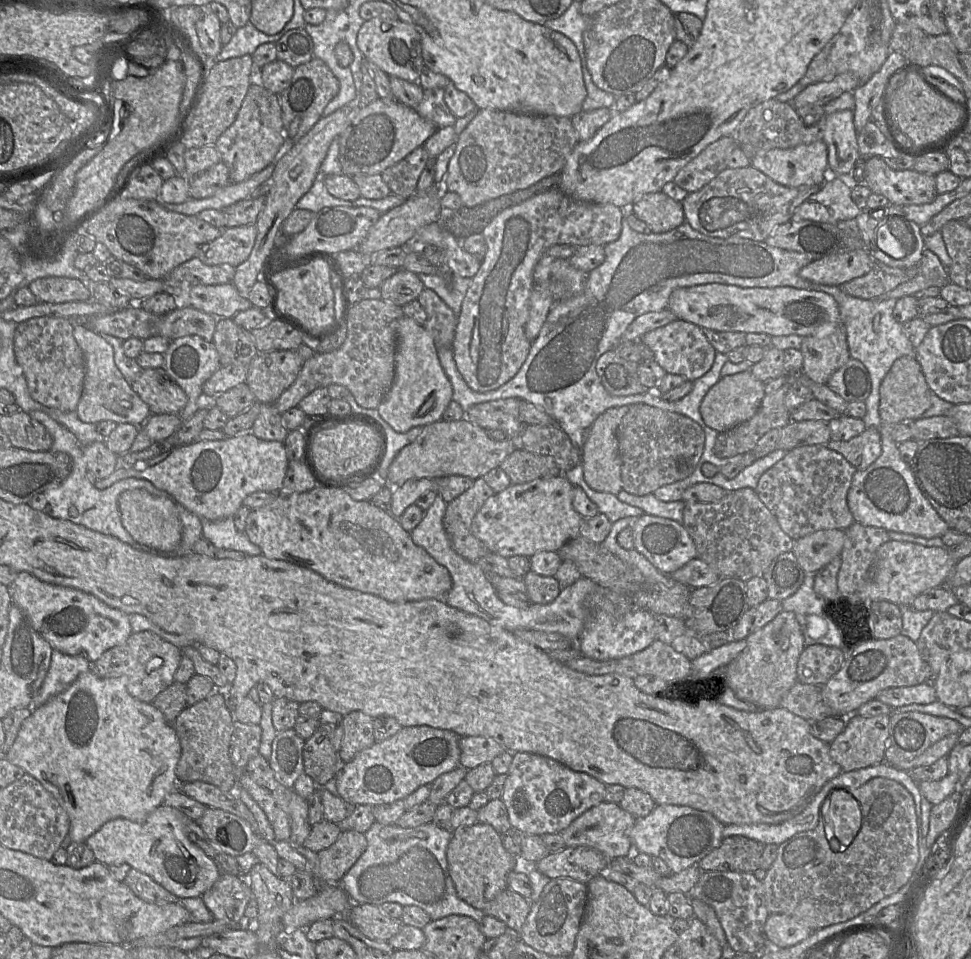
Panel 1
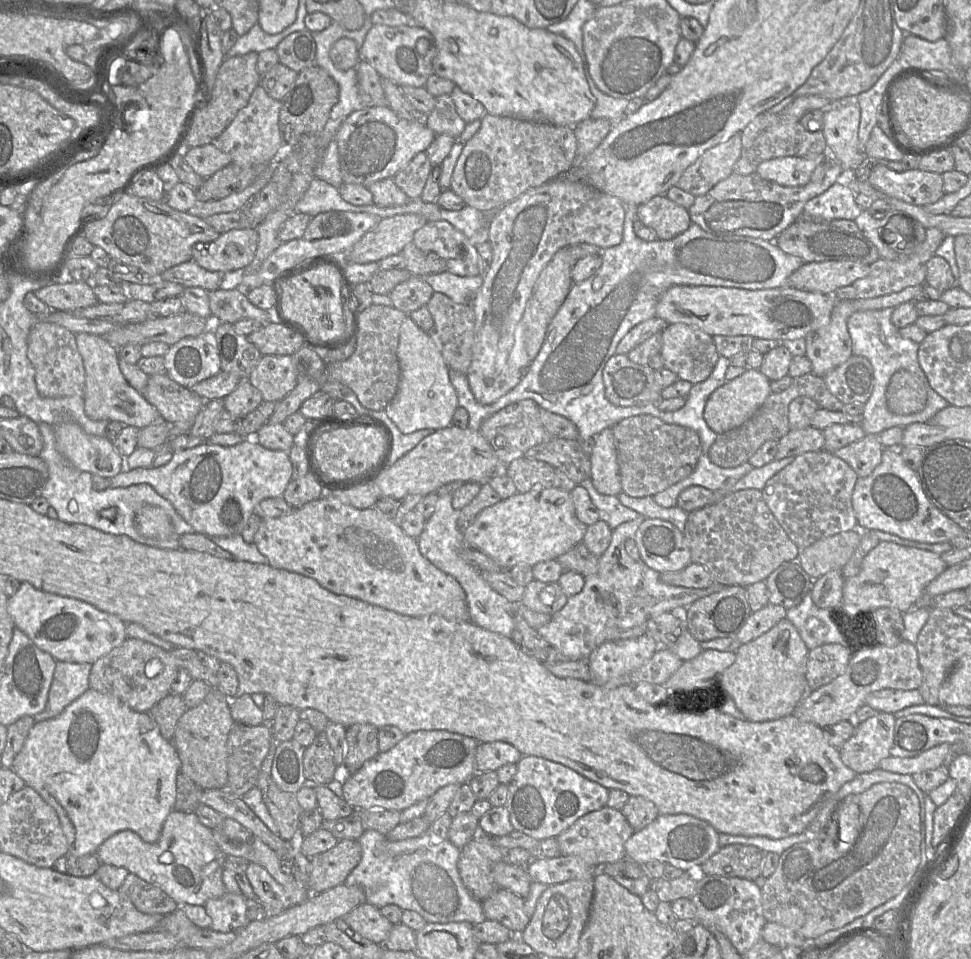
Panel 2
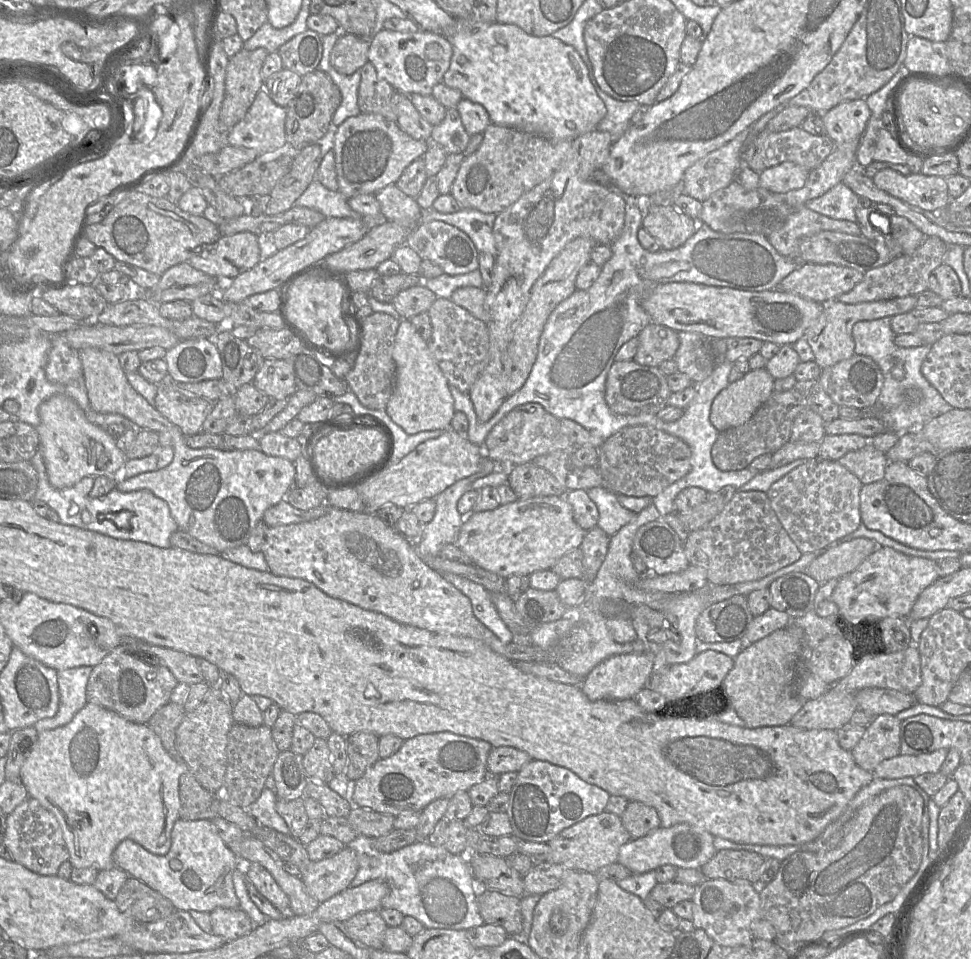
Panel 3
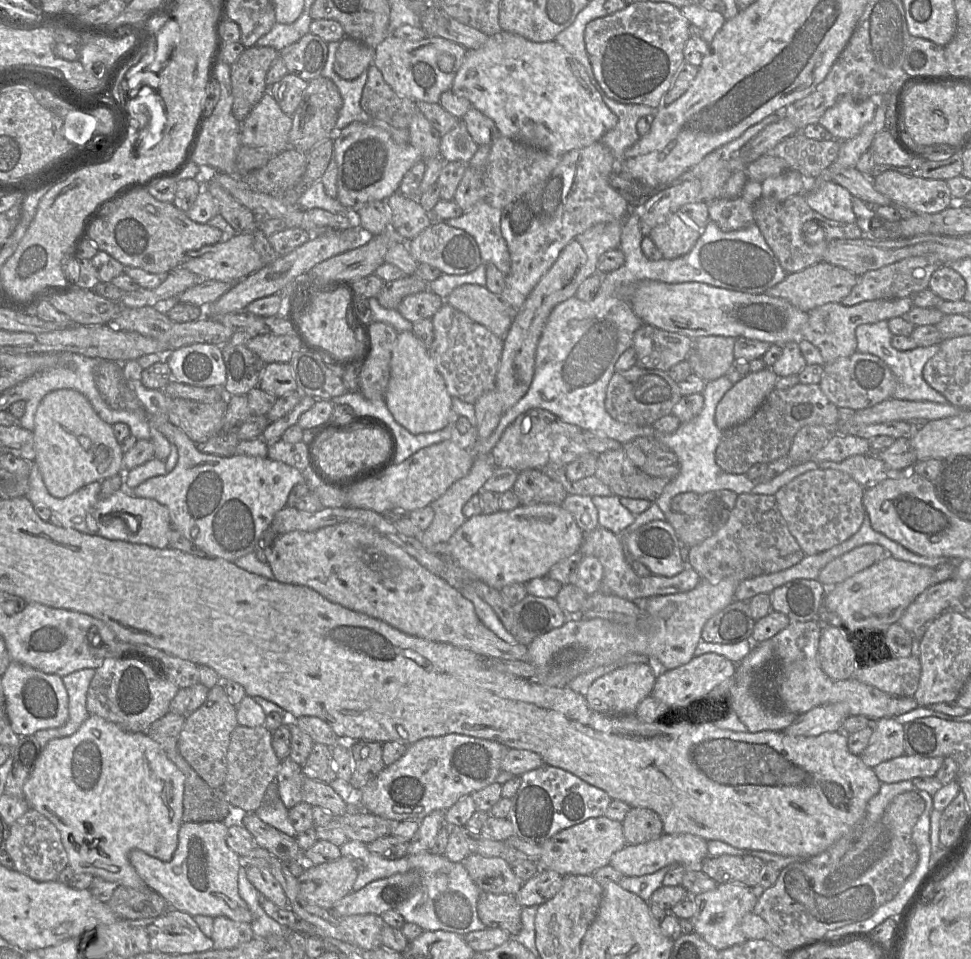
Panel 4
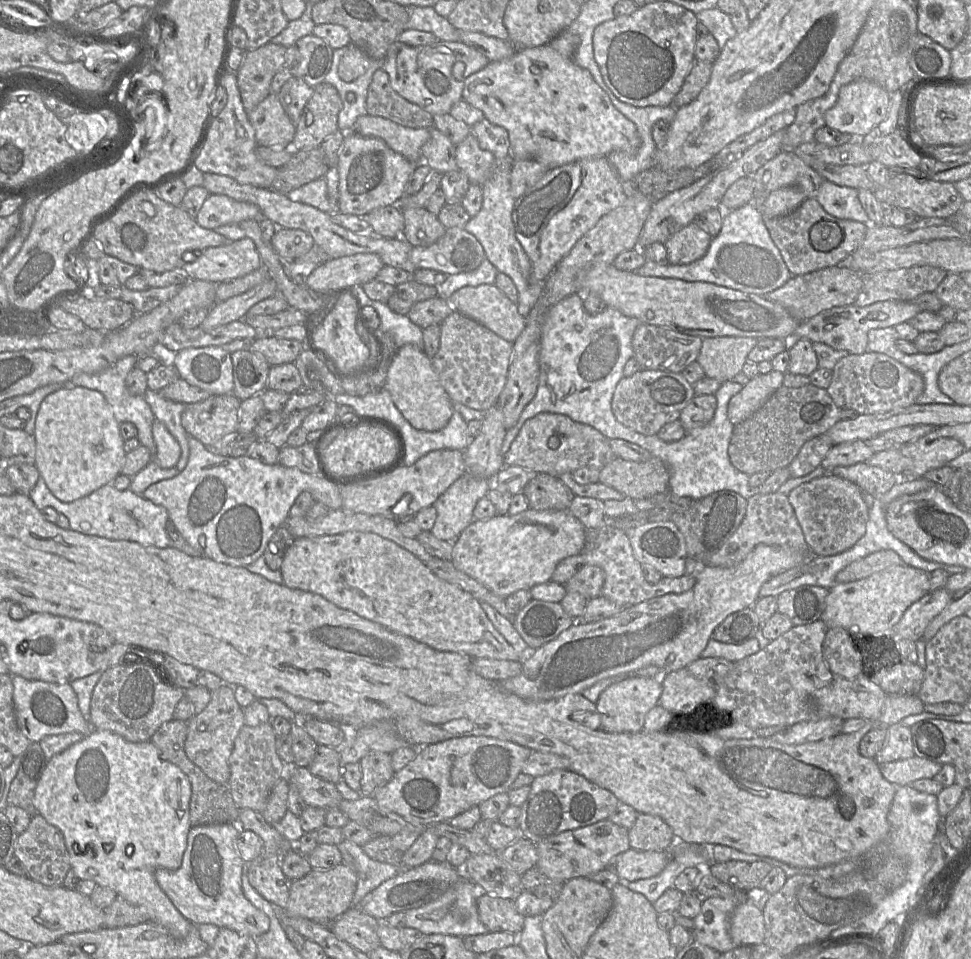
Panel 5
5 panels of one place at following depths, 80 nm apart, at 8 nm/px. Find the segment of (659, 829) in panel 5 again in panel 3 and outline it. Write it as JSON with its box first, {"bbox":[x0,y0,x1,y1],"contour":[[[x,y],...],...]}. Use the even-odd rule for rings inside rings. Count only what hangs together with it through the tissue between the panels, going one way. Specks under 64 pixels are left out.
{"bbox":[620,801,661,839],"contour":[[[629,801],[620,817],[631,839],[646,836],[661,826],[656,809],[639,801]]]}

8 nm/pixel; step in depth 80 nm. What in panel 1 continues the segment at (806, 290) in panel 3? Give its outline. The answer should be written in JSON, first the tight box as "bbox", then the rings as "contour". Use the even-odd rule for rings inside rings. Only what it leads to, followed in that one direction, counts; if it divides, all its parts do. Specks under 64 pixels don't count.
{"bbox":[799,249,874,286],"contour":[[[866,249],[830,254],[808,263],[799,275],[813,283],[840,286],[867,274],[874,262]]]}

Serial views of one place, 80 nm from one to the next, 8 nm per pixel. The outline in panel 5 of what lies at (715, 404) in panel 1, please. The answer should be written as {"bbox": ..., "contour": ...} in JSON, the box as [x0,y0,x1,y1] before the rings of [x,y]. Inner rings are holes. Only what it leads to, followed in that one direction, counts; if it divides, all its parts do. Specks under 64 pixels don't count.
{"bbox":[728,370,784,424],"contour":[[[772,370],[751,378],[728,403],[728,418],[738,424],[752,416],[782,386],[784,373]]]}

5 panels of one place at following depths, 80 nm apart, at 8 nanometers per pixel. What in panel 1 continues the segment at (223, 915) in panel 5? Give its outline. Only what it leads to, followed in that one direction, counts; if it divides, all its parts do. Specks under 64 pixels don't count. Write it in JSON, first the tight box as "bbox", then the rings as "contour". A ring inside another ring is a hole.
{"bbox":[85,804,220,899],"contour":[[[162,804],[141,823],[125,818],[106,822],[87,838],[85,844],[97,862],[106,866],[129,864],[180,899],[200,897],[220,875],[215,862],[185,834],[186,821],[189,817],[183,812]]]}

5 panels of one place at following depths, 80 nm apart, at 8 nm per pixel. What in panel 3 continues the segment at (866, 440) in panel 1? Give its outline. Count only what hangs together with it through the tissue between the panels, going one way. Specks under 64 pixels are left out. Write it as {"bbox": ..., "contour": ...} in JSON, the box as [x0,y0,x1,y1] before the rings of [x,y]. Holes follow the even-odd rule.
{"bbox":[837,443,889,485],"contour":[[[869,443],[862,449],[848,452],[837,462],[853,473],[863,485],[866,485],[884,477],[889,461],[885,453]]]}

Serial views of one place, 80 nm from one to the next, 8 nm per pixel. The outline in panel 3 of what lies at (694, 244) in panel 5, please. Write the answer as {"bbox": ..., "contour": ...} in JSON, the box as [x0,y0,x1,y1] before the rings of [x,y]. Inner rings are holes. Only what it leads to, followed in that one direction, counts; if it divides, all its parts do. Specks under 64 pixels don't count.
{"bbox":[642,205,696,250],"contour":[[[674,205],[644,209],[642,226],[664,250],[680,247],[696,232],[696,220]]]}

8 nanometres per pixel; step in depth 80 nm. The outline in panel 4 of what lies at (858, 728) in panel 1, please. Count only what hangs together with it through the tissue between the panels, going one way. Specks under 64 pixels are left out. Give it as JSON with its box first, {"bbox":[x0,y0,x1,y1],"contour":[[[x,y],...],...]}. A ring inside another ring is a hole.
{"bbox":[859,717,905,768],"contour":[[[895,717],[881,718],[872,725],[873,734],[867,747],[859,755],[865,765],[874,768],[884,761],[905,754],[903,725]]]}

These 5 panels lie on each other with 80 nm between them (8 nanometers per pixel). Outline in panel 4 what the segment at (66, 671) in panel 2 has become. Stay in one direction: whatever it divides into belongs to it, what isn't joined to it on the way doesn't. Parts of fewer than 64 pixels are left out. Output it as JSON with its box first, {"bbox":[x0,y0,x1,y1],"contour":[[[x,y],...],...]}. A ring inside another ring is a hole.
{"bbox":[35,668,95,750],"contour":[[[85,668],[62,677],[68,693],[69,717],[61,727],[42,729],[35,733],[42,750],[52,739],[73,735],[89,717],[87,692],[94,674],[95,669]]]}

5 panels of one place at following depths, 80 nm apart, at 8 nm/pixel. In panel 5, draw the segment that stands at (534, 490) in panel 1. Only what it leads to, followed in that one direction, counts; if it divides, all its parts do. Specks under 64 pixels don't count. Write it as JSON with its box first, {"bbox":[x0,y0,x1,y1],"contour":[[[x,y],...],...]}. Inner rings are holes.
{"bbox":[453,510,586,598],"contour":[[[534,510],[516,515],[496,515],[474,520],[453,541],[454,567],[485,586],[497,596],[506,598],[521,590],[551,580],[560,561],[581,552],[586,528],[568,510]]]}

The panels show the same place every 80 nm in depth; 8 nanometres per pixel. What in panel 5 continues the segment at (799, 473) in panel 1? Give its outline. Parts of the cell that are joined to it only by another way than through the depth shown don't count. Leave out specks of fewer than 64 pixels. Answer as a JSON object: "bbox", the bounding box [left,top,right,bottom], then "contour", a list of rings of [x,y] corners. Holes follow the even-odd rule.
{"bbox":[788,475,869,556],"contour":[[[837,475],[814,478],[794,488],[788,499],[812,555],[830,556],[852,548],[865,534],[869,520],[862,490]]]}

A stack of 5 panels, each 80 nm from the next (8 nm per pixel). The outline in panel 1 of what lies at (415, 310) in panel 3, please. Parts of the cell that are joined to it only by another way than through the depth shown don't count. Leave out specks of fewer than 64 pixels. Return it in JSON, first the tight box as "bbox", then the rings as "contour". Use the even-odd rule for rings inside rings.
{"bbox":[379,268,425,306],"contour":[[[400,268],[394,275],[387,278],[379,288],[382,299],[403,306],[417,299],[425,286],[416,273]]]}

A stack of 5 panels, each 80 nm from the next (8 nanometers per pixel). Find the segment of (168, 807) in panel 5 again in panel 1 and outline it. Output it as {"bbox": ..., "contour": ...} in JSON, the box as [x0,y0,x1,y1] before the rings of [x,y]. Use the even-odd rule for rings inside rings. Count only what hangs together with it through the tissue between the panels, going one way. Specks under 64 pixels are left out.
{"bbox":[1,670,181,843],"contour":[[[91,670],[82,673],[66,690],[50,698],[43,705],[35,708],[31,715],[23,722],[17,738],[10,750],[1,760],[22,768],[50,792],[66,811],[69,817],[69,838],[72,842],[85,843],[88,837],[95,833],[106,822],[125,818],[133,822],[143,822],[157,807],[161,806],[164,797],[177,789],[176,765],[181,755],[181,745],[173,724],[166,721],[164,715],[152,703],[145,703],[132,697],[127,691],[127,677],[101,678]]]}

